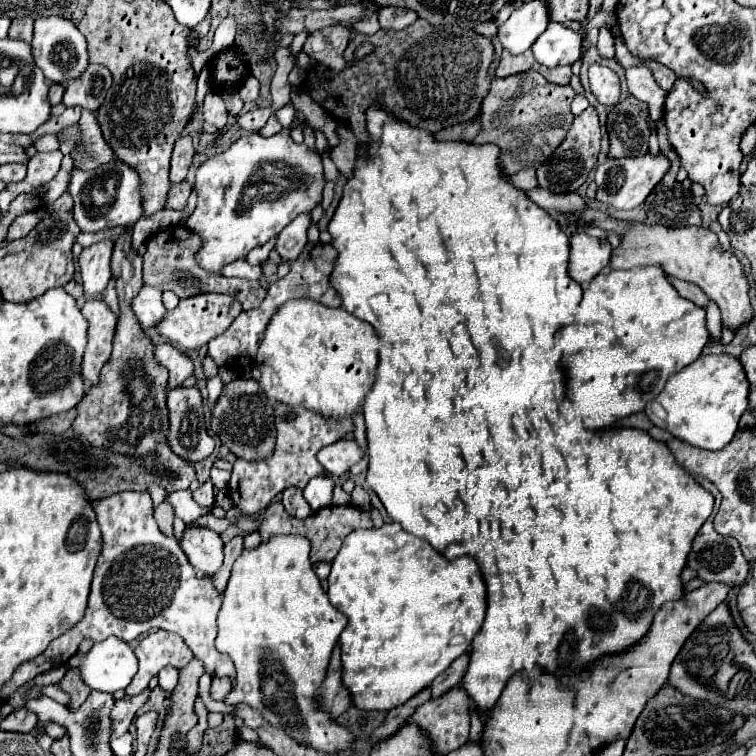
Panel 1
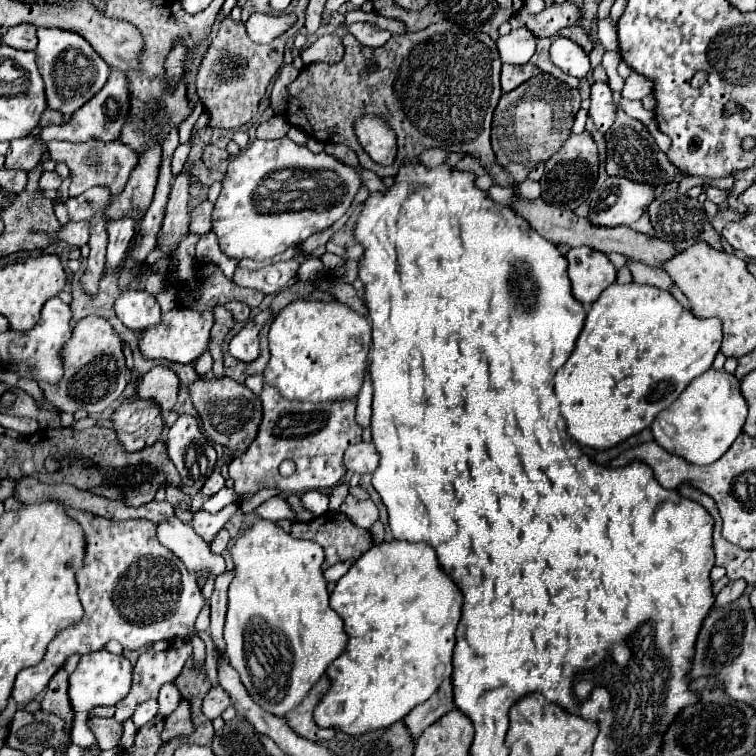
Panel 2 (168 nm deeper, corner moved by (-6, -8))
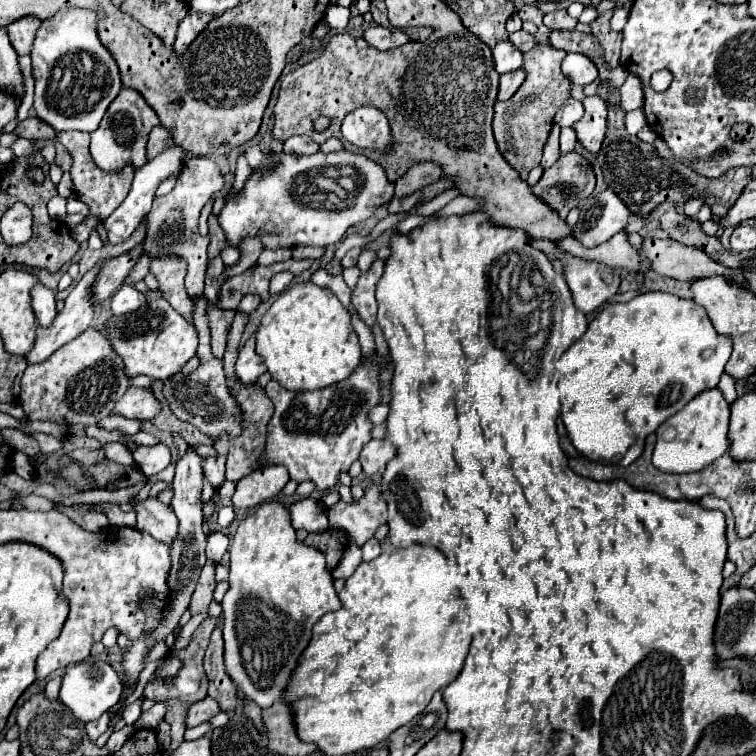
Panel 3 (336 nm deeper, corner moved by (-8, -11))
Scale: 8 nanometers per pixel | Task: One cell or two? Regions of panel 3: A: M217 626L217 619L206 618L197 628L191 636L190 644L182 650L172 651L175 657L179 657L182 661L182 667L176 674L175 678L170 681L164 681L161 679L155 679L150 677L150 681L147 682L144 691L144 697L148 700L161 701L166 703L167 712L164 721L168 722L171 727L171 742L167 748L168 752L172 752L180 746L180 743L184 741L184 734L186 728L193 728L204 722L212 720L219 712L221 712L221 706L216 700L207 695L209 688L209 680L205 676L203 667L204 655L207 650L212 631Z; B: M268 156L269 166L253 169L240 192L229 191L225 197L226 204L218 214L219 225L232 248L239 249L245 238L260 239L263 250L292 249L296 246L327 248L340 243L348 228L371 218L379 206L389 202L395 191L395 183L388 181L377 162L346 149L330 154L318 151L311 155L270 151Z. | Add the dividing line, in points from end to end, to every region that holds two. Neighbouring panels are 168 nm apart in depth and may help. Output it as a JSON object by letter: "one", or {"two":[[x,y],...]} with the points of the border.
{"A":{"two":[[207,695],[196,701],[187,710],[184,721],[186,727]]},"B":"one"}

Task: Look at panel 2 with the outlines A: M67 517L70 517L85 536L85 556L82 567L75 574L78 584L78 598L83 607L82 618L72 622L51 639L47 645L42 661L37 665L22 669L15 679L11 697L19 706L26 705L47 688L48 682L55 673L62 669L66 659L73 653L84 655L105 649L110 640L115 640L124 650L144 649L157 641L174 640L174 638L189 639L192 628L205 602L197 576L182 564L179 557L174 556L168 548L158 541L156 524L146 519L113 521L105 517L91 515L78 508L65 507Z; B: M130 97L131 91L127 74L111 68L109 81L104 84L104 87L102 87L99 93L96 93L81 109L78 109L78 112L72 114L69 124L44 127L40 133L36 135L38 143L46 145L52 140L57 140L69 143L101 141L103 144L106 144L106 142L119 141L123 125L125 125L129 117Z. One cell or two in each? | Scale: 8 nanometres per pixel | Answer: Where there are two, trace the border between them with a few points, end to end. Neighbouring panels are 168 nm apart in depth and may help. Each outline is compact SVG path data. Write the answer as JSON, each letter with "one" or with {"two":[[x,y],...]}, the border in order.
{"A":"one","B":"one"}

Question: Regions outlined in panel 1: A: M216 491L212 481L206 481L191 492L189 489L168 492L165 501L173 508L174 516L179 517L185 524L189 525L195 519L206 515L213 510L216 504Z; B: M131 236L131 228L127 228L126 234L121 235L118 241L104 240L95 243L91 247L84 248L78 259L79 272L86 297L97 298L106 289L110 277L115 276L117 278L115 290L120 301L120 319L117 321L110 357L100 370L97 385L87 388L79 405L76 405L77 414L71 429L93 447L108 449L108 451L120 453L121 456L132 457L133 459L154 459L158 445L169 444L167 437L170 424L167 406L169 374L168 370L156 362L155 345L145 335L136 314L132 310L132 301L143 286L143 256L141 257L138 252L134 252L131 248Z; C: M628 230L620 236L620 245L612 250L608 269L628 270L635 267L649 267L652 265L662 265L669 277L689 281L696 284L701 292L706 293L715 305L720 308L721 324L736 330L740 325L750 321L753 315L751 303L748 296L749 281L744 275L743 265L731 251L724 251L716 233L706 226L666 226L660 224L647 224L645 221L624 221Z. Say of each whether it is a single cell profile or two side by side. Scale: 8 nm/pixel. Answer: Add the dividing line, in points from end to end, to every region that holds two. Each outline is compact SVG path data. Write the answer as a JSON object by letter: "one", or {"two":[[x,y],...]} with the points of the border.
{"A":{"two":[[192,492],[192,498],[207,511]]},"B":{"two":[[113,242],[110,256],[110,269],[113,275]]},"C":"one"}

